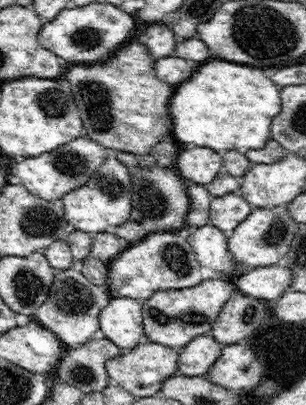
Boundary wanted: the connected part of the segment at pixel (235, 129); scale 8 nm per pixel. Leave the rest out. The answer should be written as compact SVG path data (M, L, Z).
M232 61L204 63L188 81L184 81L170 100L173 137L182 143L210 147L221 156L228 150L245 154L249 149L262 149L274 115L280 113L280 91L264 71Z

